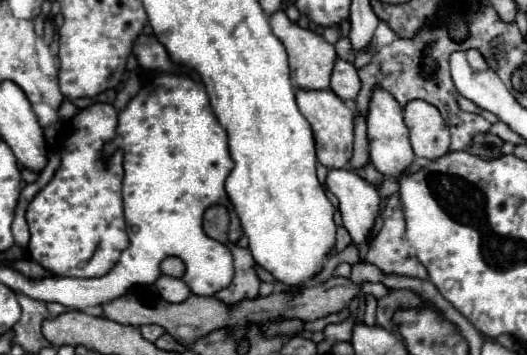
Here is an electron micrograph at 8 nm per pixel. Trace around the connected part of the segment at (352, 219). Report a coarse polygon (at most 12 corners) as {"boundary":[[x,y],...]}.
{"boundary":[[329,170],[343,226],[361,244],[379,212],[379,194],[353,170]]}

